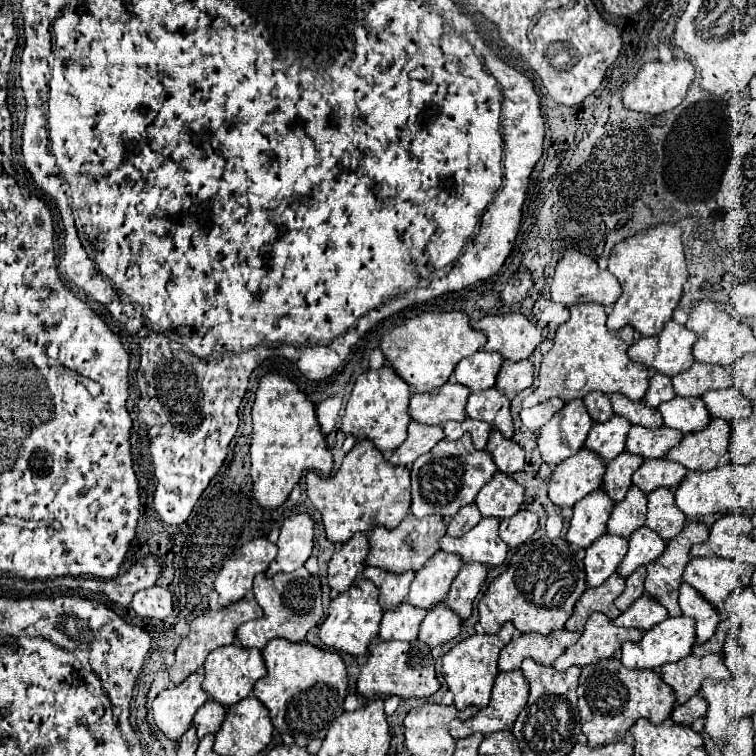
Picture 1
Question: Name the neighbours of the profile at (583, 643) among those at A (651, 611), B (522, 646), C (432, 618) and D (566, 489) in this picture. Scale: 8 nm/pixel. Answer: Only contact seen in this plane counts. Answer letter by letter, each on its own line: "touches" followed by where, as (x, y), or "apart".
A: touches (625, 627)
B: touches (566, 648)
C: apart
D: apart

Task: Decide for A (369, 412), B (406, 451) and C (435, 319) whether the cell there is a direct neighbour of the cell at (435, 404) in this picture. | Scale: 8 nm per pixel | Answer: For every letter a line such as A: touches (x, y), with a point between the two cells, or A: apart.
A: touches (408, 407)
B: touches (426, 424)
C: touches (431, 390)

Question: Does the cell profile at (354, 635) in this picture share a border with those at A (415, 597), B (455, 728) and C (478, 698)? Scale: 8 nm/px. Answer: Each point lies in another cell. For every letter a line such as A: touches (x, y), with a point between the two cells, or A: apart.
A: apart
B: apart
C: apart

